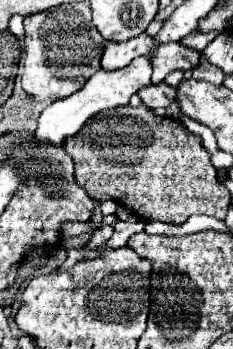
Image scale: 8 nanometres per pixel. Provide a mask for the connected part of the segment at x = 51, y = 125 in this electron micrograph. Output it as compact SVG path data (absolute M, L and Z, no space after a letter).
M139 57L131 65L127 65L125 69L119 69L119 71L99 69L95 75L91 75L91 79L87 79L87 83L79 91L75 91L69 97L57 99L47 109L43 109L43 113L39 115L37 131L33 133L33 143L35 145L53 145L53 147L61 145L67 137L79 133L81 127L99 111L127 105L131 95L135 95L141 87L147 87L151 83L149 77L151 77L149 57Z

